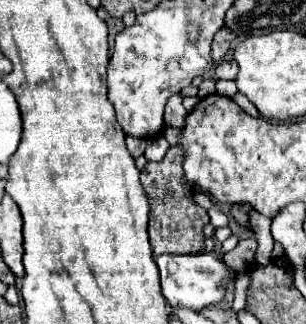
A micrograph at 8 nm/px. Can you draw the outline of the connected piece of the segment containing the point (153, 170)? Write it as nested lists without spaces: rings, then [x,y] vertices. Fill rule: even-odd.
[[[169,147],[167,155],[159,163],[147,163],[141,171],[141,183],[149,193],[151,217],[149,217],[149,239],[153,247],[153,255],[159,257],[163,253],[171,255],[195,255],[205,251],[205,235],[203,227],[209,223],[209,215],[203,207],[195,205],[191,199],[191,189],[183,185],[183,147]]]

